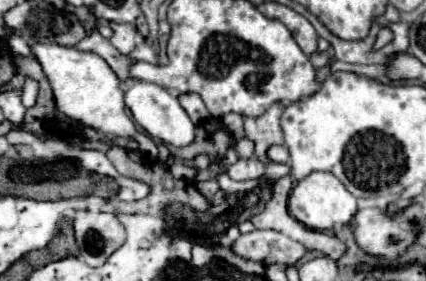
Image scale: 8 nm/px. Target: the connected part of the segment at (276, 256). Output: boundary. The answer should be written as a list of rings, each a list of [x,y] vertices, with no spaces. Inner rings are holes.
[[[250,231],[240,235],[232,245],[230,245],[232,253],[244,257],[244,259],[252,259],[252,261],[260,261],[262,265],[272,265],[272,263],[280,263],[280,265],[296,265],[296,261],[300,257],[304,257],[306,247],[300,245],[298,241],[292,241],[290,237],[278,233],[278,231]]]

